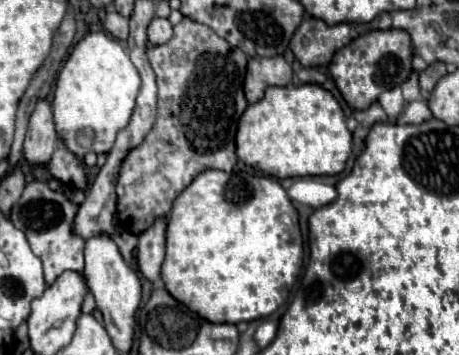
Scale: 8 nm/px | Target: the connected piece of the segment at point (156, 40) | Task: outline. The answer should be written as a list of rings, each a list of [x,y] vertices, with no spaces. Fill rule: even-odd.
[[[153,19],[149,29],[147,29],[147,35],[149,35],[149,43],[151,45],[161,45],[161,43],[167,43],[171,37],[173,37],[173,25],[167,21],[167,19]]]

